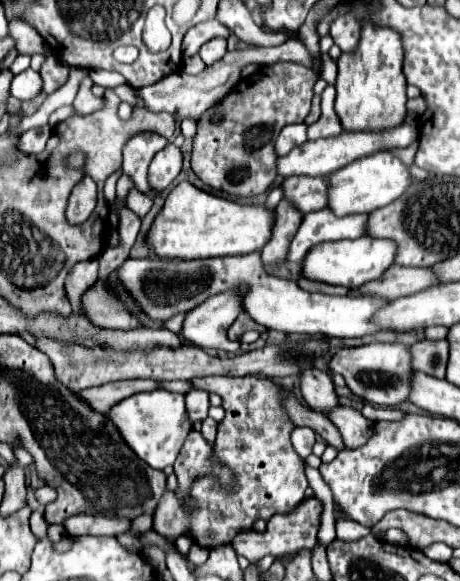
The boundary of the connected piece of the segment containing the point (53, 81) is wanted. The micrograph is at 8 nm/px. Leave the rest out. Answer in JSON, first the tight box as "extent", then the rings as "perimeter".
{"extent":[40,56,70,94],"perimeter":[[[49,56],[40,70],[41,78],[43,78],[43,92],[51,94],[55,92],[59,86],[63,86],[69,78],[70,66],[61,62],[57,56]]]}

